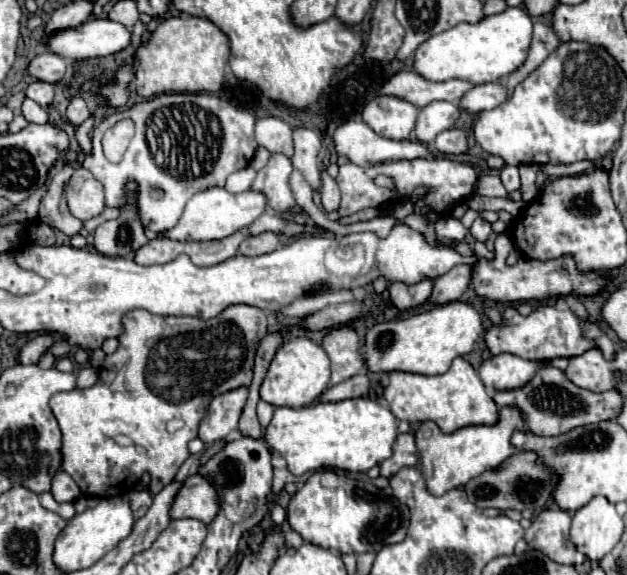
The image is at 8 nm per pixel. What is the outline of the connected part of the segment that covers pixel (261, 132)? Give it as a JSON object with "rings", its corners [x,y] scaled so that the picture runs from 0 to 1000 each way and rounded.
{"rings":[[[421,202],[408,209],[408,247],[427,264],[453,264],[466,271],[466,219],[447,205]]]}

